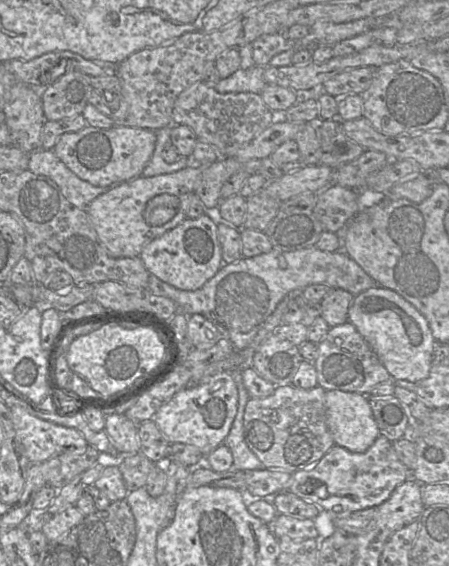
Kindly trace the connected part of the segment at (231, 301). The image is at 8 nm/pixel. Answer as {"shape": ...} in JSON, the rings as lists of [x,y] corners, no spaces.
{"shape":[[[311,247],[296,250],[273,248],[267,253],[223,264],[210,280],[193,291],[178,289],[151,274],[144,291],[173,300],[178,305],[178,311],[188,316],[203,315],[239,353],[249,346],[281,301],[293,291],[301,291],[306,286],[317,283],[340,288],[354,296],[377,285],[362,267],[345,253]]]}

